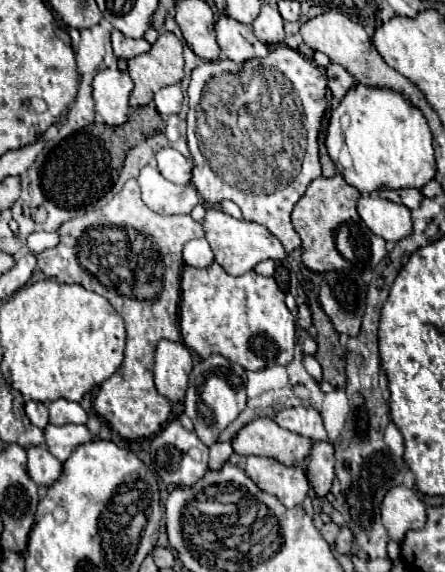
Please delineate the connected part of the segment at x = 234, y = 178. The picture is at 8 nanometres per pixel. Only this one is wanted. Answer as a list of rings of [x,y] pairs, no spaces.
[[[276,47],[270,51],[268,57],[264,59],[250,59],[244,61],[240,65],[236,65],[230,59],[218,59],[218,61],[204,61],[200,63],[194,71],[192,71],[192,79],[190,79],[190,87],[188,87],[188,99],[190,99],[190,111],[188,111],[188,149],[192,153],[192,185],[198,191],[200,199],[204,205],[214,207],[224,199],[234,201],[244,219],[246,221],[254,221],[264,225],[272,235],[276,235],[280,239],[280,243],[284,245],[284,249],[288,253],[292,253],[294,249],[300,247],[300,237],[298,233],[292,229],[290,223],[290,213],[294,209],[294,205],[300,201],[300,197],[306,193],[308,185],[320,177],[320,163],[318,163],[318,131],[320,131],[320,123],[322,123],[322,115],[326,111],[326,75],[324,71],[320,71],[320,67],[308,59],[304,59],[298,51],[290,49],[290,47]]]

